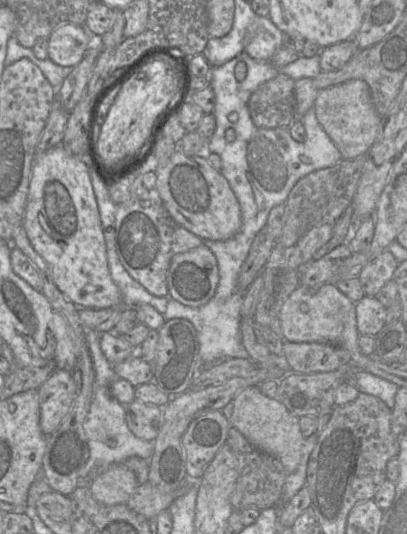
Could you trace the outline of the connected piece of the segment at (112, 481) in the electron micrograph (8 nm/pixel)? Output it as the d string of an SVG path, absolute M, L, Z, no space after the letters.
M119 463L109 466L98 475L89 489L100 504L113 506L126 503L138 486L135 473Z

